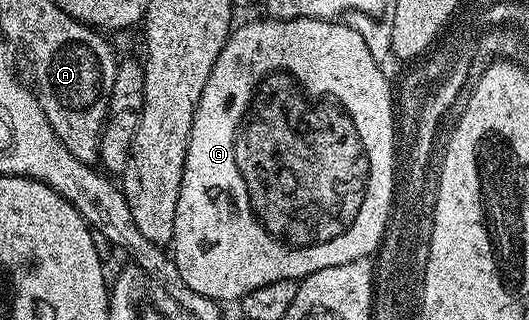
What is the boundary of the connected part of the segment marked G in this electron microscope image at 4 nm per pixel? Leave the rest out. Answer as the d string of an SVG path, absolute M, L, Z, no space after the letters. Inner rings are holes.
M292 17L269 20L250 21L239 29L237 26L224 43L212 73L208 75L208 83L204 83L204 91L194 112L190 142L184 159L184 175L180 179L172 260L180 279L184 279L192 291L208 295L219 303L237 302L248 295L248 291L276 283L280 279L301 279L317 269L336 267L340 263L377 254L394 199L396 97L392 92L391 78L385 77L373 61L364 37L338 19Z

